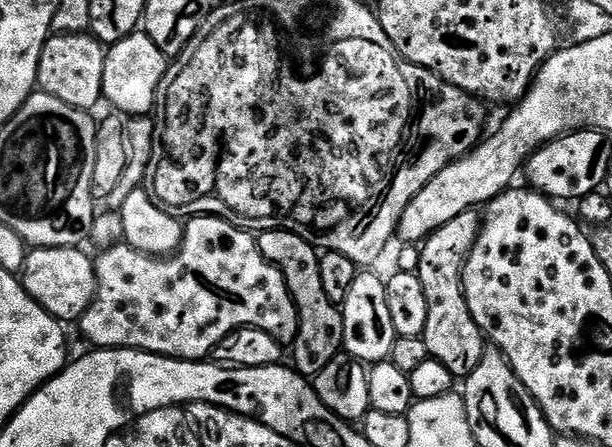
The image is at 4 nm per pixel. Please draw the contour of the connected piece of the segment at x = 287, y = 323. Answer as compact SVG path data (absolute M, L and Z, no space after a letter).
M219 216L189 217L184 224L182 245L178 247L177 252L165 258L138 252L125 242L119 242L111 248L103 248L97 255L99 256L96 256L94 260L94 273L98 289L94 295L94 301L90 303L80 321L83 338L95 349L131 348L141 352L151 352L157 356L171 356L174 360L206 360L213 353L216 345L225 336L235 332L237 328L259 328L272 334L272 338L276 338L276 342L280 342L283 346L290 346L294 343L298 333L298 311L294 305L292 294L284 282L284 274L280 274L280 270L276 266L272 266L272 262L268 262L268 258L264 258L264 254L260 254L255 233L247 232L244 228L237 228L235 224L221 220Z

